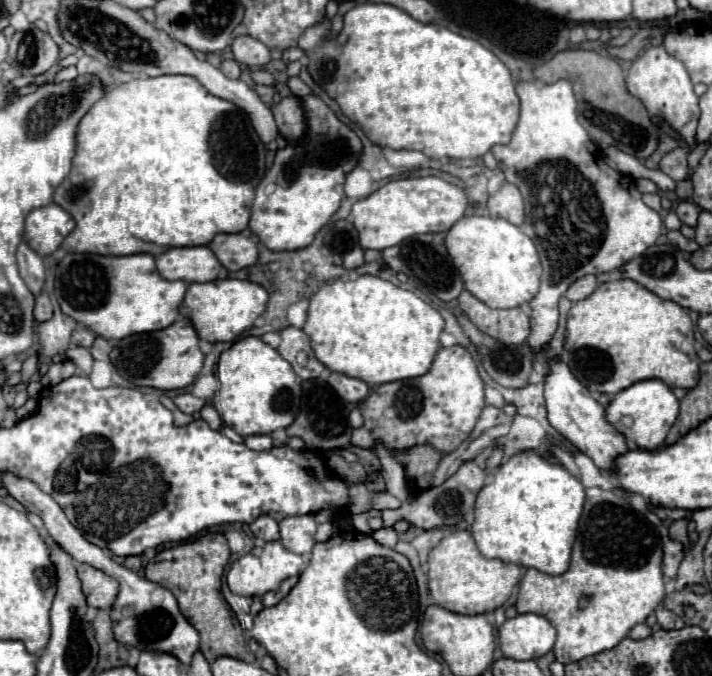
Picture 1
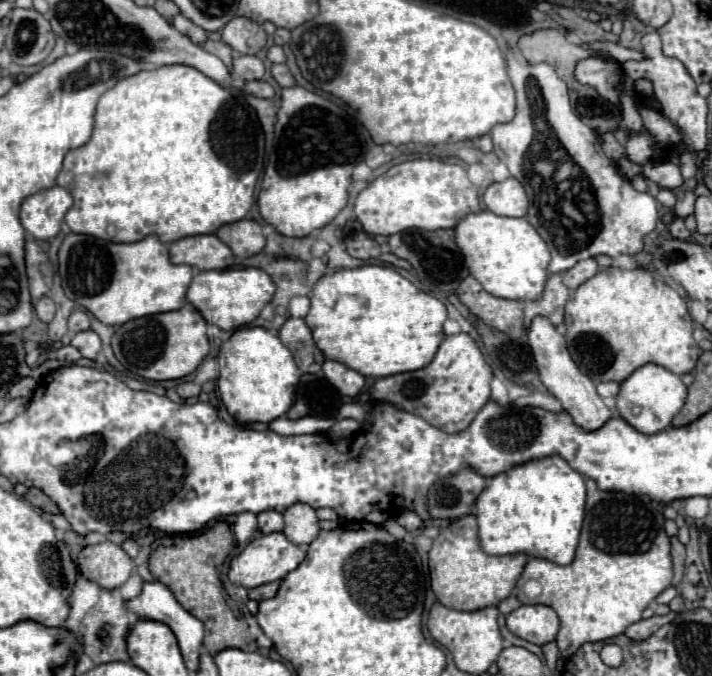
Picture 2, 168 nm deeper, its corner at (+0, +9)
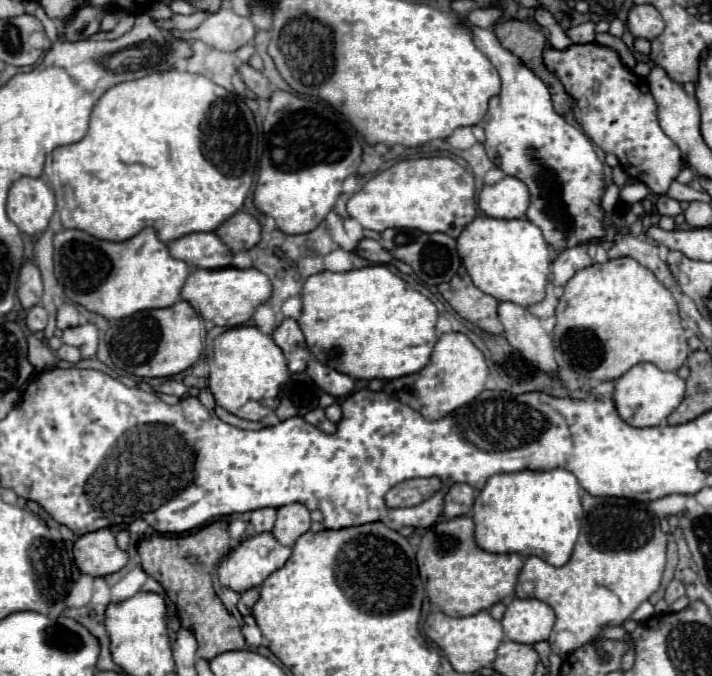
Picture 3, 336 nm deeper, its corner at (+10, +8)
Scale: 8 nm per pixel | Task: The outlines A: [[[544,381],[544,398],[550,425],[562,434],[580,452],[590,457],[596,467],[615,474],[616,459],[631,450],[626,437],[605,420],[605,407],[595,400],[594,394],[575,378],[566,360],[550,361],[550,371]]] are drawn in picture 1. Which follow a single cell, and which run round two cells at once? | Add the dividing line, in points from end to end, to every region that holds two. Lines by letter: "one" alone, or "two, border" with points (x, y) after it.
A: one

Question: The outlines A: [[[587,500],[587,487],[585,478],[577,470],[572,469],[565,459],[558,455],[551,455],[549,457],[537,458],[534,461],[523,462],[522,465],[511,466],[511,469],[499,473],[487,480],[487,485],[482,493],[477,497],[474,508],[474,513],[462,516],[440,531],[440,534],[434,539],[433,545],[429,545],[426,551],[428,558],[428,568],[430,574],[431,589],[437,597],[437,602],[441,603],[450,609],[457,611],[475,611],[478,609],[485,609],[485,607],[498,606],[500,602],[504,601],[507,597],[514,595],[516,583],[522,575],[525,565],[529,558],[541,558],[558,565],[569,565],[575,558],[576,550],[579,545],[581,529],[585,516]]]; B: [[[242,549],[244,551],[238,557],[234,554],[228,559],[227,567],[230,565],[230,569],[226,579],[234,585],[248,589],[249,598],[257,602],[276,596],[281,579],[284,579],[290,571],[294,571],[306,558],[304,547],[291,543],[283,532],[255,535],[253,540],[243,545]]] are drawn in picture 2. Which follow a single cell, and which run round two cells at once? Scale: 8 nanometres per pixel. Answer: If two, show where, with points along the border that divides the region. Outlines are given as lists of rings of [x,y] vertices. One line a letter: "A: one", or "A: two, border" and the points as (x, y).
A: two, border (474, 513), (479, 545), (487, 553), (500, 555), (523, 552), (528, 558)
B: two, border (279, 582), (274, 580), (248, 589)

